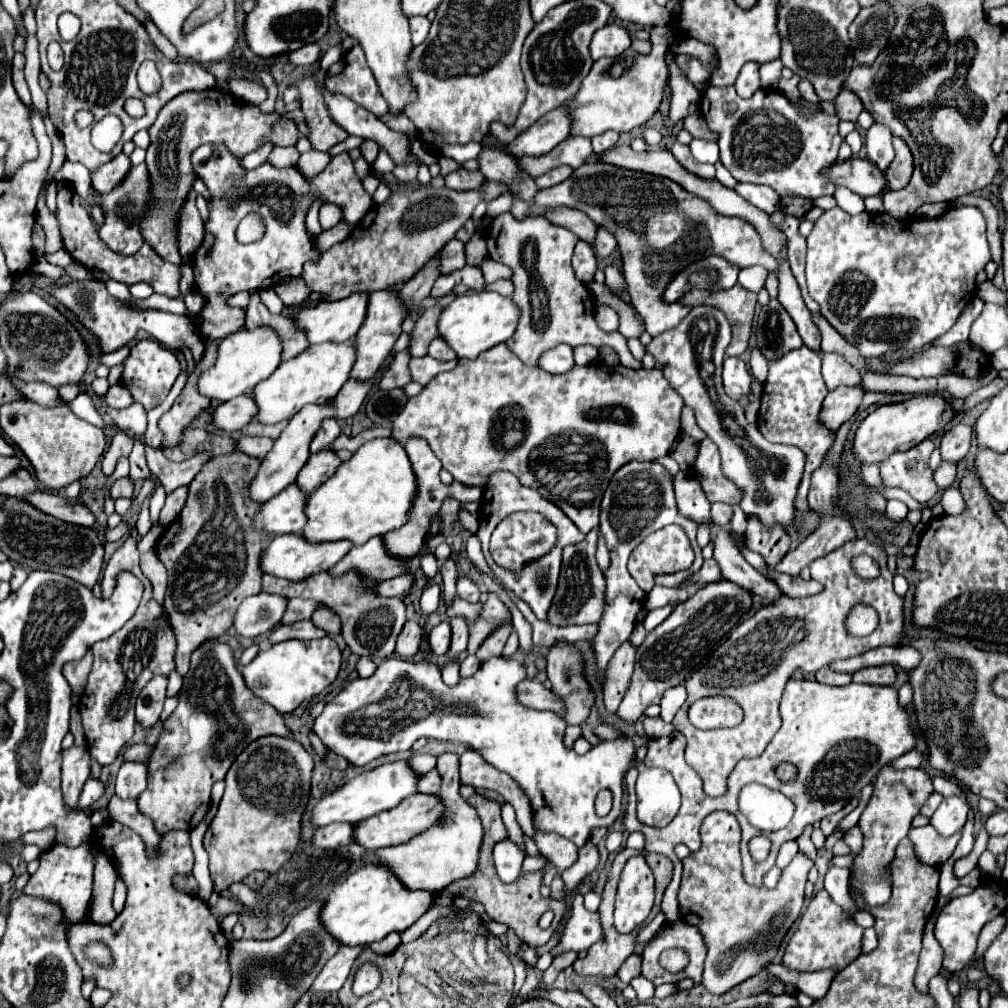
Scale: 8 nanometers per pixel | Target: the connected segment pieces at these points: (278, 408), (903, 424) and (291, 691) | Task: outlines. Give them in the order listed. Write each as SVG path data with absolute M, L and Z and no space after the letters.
M324 342L324 344L308 346L308 350L294 356L292 360L280 362L278 370L274 370L270 378L260 382L252 390L254 402L258 406L254 420L258 420L260 424L276 424L292 418L306 404L320 404L320 406L332 404L336 394L344 386L344 382L350 378L354 358L356 358L356 350L352 344Z
M916 394L904 402L896 404L884 404L878 406L874 412L870 412L858 426L854 440L852 440L852 452L854 456L864 464L874 464L886 460L894 452L906 452L924 438L932 436L934 432L942 430L946 424L950 424L954 418L954 406L946 402L940 396L926 396Z
M330 636L320 640L286 640L260 650L256 658L242 668L242 676L252 694L274 706L278 714L284 716L298 708L306 698L312 698L330 686L338 676L340 662L340 648Z

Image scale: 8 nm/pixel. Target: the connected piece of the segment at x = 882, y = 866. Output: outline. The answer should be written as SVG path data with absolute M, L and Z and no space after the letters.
M890 764L880 770L876 776L876 788L860 816L860 830L864 834L864 844L858 854L852 856L850 864L850 892L860 894L862 904L872 908L878 904L886 904L892 892L892 876L890 864L894 860L894 850L902 838L908 836L914 816L920 812L926 798L934 792L932 780L924 770L894 770Z

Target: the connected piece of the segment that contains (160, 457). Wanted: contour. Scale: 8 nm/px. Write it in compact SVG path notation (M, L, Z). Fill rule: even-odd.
M144 444L146 448L146 462L148 468L152 470L152 474L160 480L160 484L164 486L166 494L170 494L172 490L186 486L192 482L192 478L196 476L196 472L202 468L204 462L208 462L206 454L196 454L190 460L184 460L180 466L176 466L176 462L170 462L162 450L152 448L148 444Z

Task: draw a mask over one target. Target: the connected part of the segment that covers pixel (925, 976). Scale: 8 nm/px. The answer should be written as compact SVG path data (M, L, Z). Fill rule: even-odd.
M928 920L922 939L922 950L919 955L919 963L914 978L914 984L918 986L918 992L928 994L928 983L932 977L938 974L942 967L943 949L934 936L934 922Z

